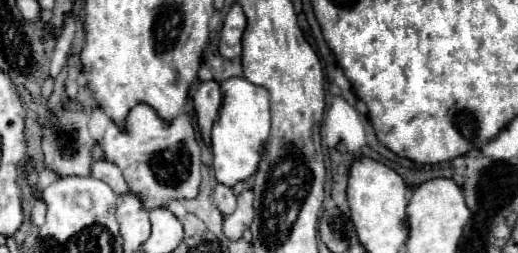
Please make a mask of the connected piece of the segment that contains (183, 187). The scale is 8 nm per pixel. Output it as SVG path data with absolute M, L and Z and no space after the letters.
M137 103L129 115L125 117L125 125L119 127L117 123L109 123L105 129L105 137L101 141L105 161L117 165L129 185L129 189L139 197L143 207L147 211L161 209L165 201L173 199L195 199L199 195L199 183L201 183L201 147L199 147L199 133L193 117L189 113L177 115L173 121L165 121L157 115L153 107L147 103Z

